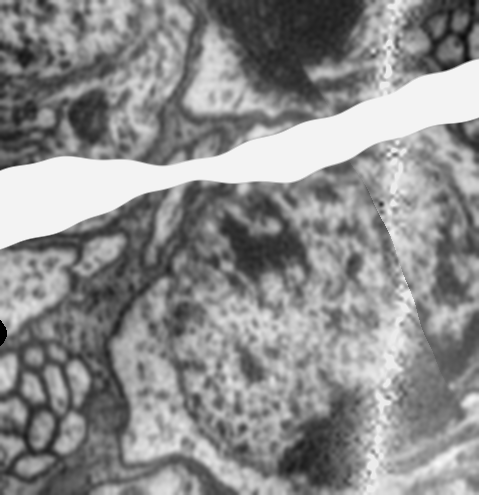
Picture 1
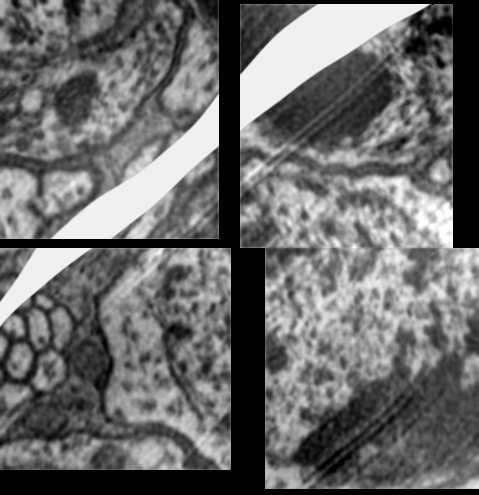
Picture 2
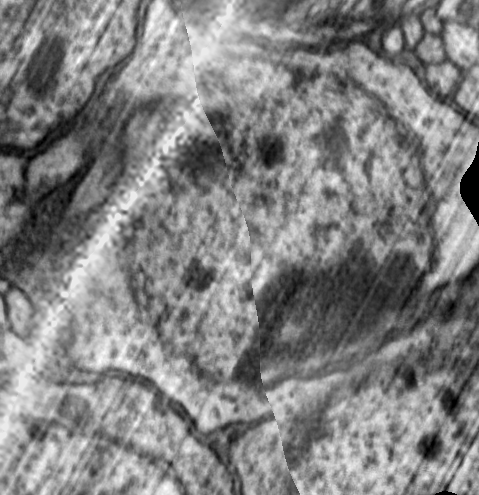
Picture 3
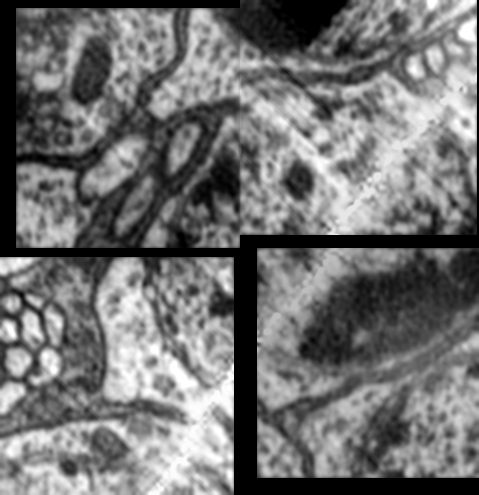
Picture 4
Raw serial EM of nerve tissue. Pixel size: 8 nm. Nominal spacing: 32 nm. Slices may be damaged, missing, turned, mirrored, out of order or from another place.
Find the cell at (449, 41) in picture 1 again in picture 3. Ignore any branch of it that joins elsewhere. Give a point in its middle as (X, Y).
(431, 51)

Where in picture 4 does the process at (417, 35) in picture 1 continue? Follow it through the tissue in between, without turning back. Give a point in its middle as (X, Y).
(414, 64)

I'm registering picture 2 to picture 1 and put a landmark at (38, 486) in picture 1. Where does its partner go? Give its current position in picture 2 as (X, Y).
(12, 416)

